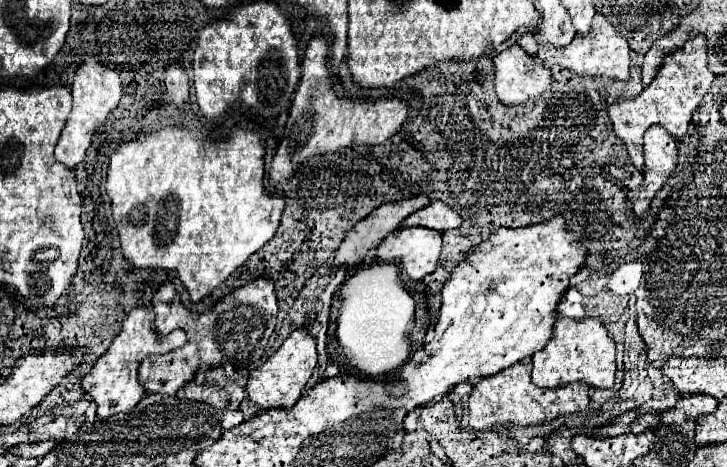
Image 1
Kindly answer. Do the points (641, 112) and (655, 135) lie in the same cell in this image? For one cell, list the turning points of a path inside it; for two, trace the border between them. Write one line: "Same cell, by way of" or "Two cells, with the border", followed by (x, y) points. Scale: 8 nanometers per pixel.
Two cells, with the border (641, 171), (644, 169), (645, 164), (643, 137), (650, 126), (661, 124), (677, 140)

